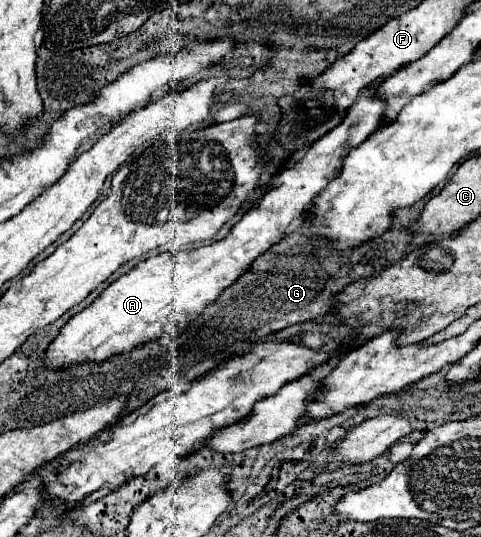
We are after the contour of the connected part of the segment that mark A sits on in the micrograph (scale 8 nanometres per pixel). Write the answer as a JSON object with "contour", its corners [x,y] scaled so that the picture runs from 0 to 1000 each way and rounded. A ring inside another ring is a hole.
{"contour":[[[775,162],[751,169],[717,222],[676,255],[655,263],[605,315],[584,318],[538,374],[538,385],[522,385],[459,449],[401,467],[306,479],[268,508],[243,516],[185,572],[177,572],[173,583],[160,583],[139,598],[106,646],[98,646],[94,683],[123,687],[160,676],[214,676],[239,661],[268,657],[289,642],[326,635],[364,613],[389,613],[430,568],[451,561],[476,527],[489,527],[522,497],[543,471],[584,449],[593,423],[626,404],[655,363],[663,363],[663,356],[705,326],[709,304],[726,281],[792,236],[796,199],[800,192],[780,181]]]}

